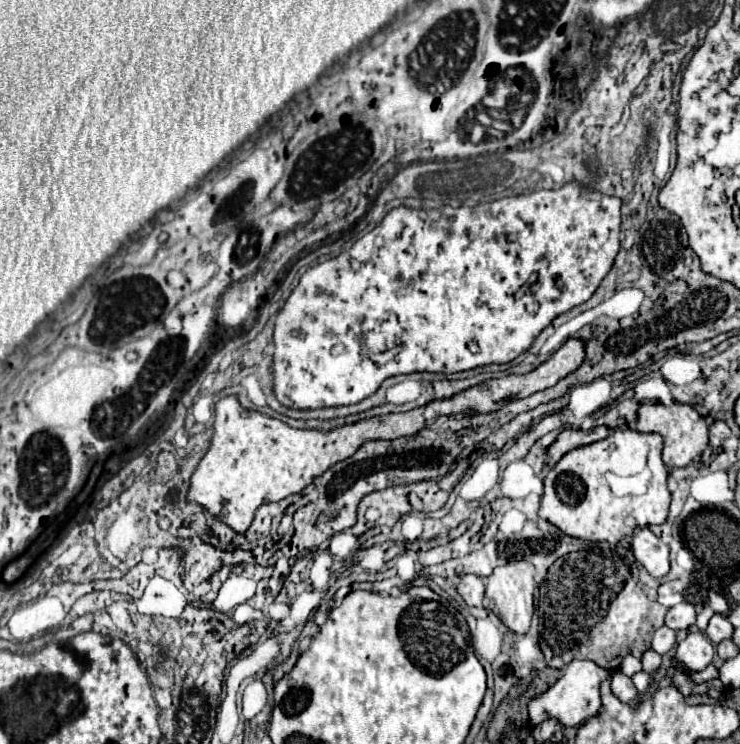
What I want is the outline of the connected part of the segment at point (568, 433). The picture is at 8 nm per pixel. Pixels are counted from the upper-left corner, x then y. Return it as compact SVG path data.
M592 427L588 431L580 431L580 429L564 429L558 439L546 449L546 455L548 455L548 463L546 467L554 467L568 451L576 449L576 447L582 447L582 445L590 445L590 443L596 443L600 439L604 439L606 435L610 433L608 427Z

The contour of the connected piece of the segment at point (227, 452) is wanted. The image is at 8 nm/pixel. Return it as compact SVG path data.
M236 395L224 397L216 403L212 445L190 479L188 499L200 503L234 531L244 533L260 505L300 493L328 467L354 455L362 443L370 439L398 439L416 435L426 427L424 411L426 405L408 413L388 413L362 419L358 423L340 425L330 431L318 431L288 427L280 419L244 409Z

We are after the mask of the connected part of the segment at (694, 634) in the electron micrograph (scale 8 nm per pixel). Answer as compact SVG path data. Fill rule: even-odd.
M690 631L676 647L676 659L686 663L692 671L702 671L712 663L715 649L702 631Z

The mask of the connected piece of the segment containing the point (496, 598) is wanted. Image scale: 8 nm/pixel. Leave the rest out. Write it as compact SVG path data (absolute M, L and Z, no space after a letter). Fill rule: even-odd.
M512 561L502 567L496 567L486 583L486 603L492 605L492 611L502 619L502 623L514 633L526 633L530 629L530 619L534 615L534 567L526 561Z

